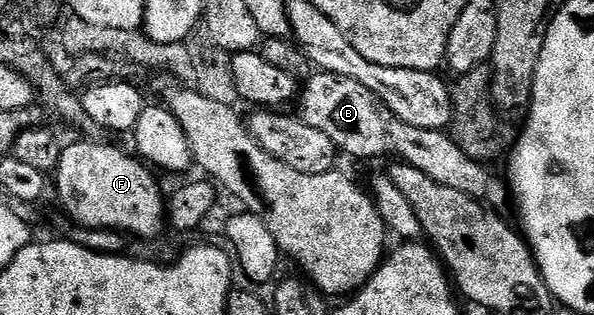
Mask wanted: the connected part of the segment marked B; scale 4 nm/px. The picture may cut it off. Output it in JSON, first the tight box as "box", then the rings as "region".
{"box":[296,71,512,210],"region":[[[315,71],[301,85],[296,112],[305,124],[312,126],[312,130],[320,130],[320,134],[332,138],[339,153],[346,155],[347,152],[358,160],[394,156],[390,158],[416,166],[416,170],[428,174],[432,182],[440,182],[440,186],[452,186],[452,190],[460,190],[460,194],[468,194],[468,198],[479,200],[488,208],[502,210],[506,203],[511,203],[512,193],[507,181],[489,172],[491,169],[485,163],[470,158],[450,134],[420,130],[420,126],[408,126],[408,122],[400,122],[400,118],[382,107],[363,84],[356,82],[356,78]]]}

